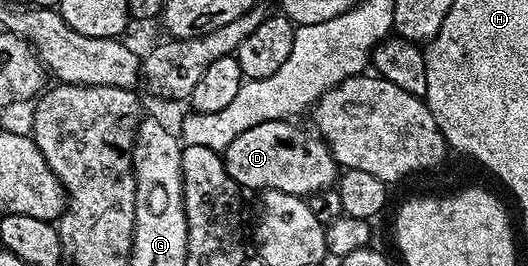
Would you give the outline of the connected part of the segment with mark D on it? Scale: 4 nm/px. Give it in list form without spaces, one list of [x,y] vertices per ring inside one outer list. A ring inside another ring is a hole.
[[[281,125],[275,128],[277,129],[273,132],[263,127],[243,131],[223,151],[225,170],[230,173],[238,186],[245,188],[246,185],[247,188],[253,189],[261,185],[260,187],[275,188],[304,198],[301,189],[307,189],[313,195],[318,192],[313,185],[321,191],[327,185],[334,184],[339,173],[339,166],[324,144],[319,143],[317,147],[309,149],[285,145],[281,142],[285,138],[289,141],[293,140],[297,135],[296,131],[289,127],[283,129]]]

